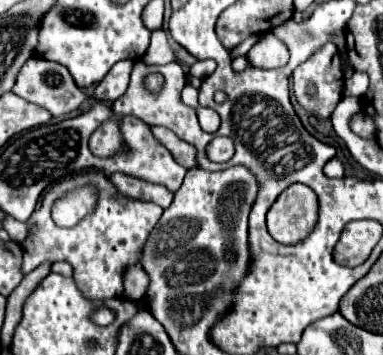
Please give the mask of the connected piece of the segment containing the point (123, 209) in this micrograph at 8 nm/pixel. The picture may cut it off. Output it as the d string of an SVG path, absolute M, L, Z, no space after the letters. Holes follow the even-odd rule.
M96 169L80 171L72 177L56 181L56 185L50 185L44 191L40 209L32 213L30 225L36 227L36 235L28 237L22 243L24 249L24 265L22 271L30 273L44 261L54 263L54 261L68 261L74 265L74 281L80 285L80 293L84 297L92 299L110 299L110 297L122 297L122 275L126 265L138 263L140 261L140 251L142 245L152 231L152 227L158 223L162 215L162 209L158 205L152 205L150 201L128 201L128 197L112 197L112 183L108 181L108 175ZM94 183L100 193L98 193L98 205L96 211L86 215L76 227L72 229L62 229L58 227L52 217L50 209L52 203L60 193L66 193L68 189L76 189L80 185Z

